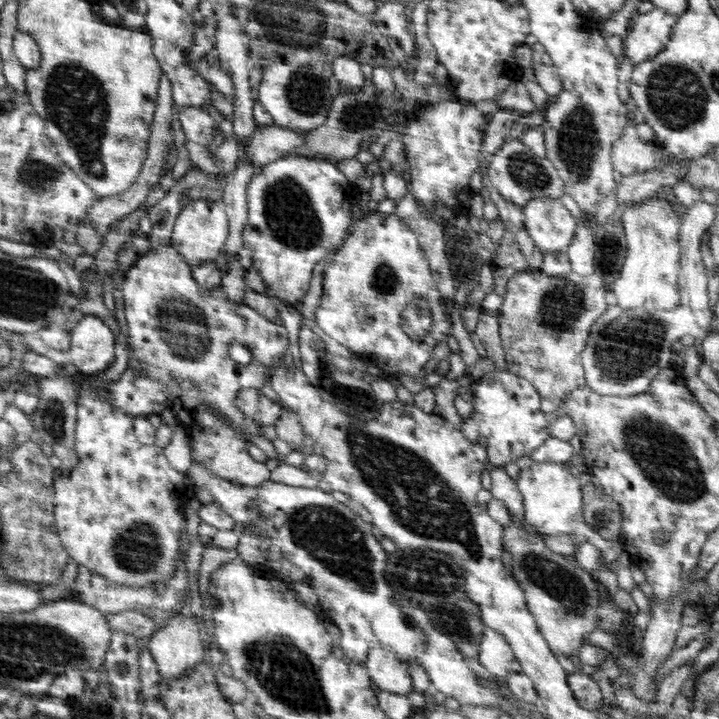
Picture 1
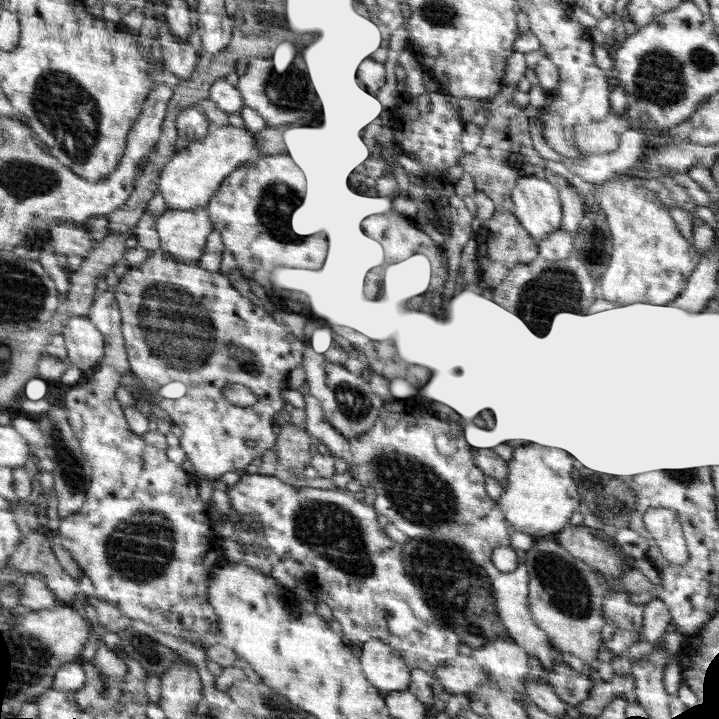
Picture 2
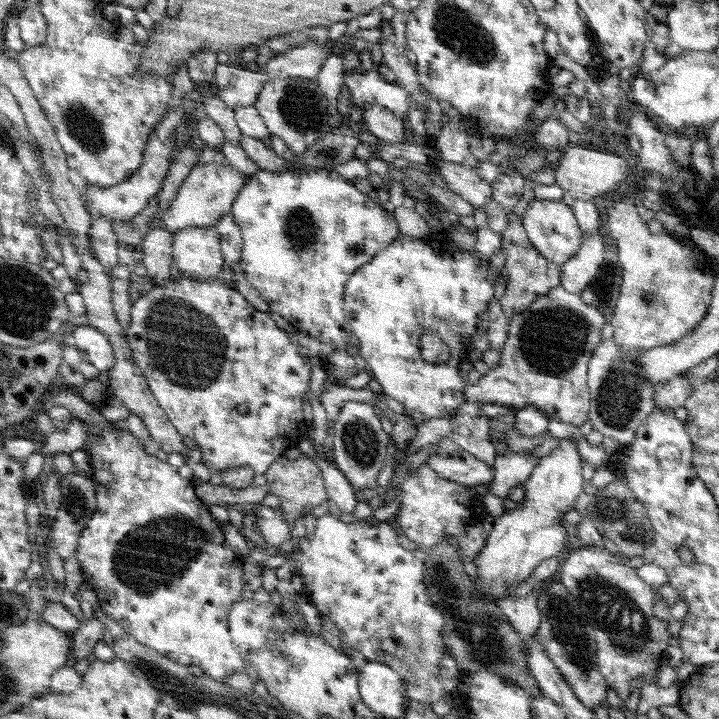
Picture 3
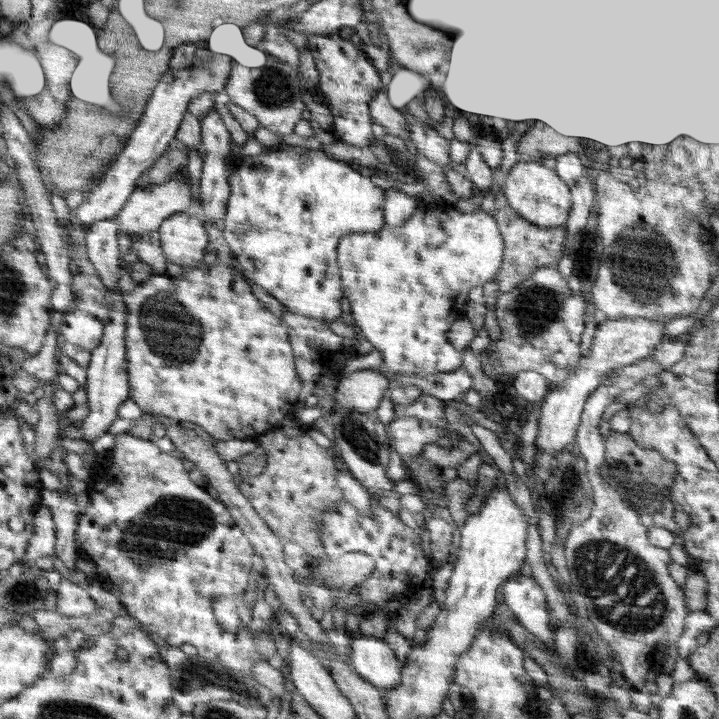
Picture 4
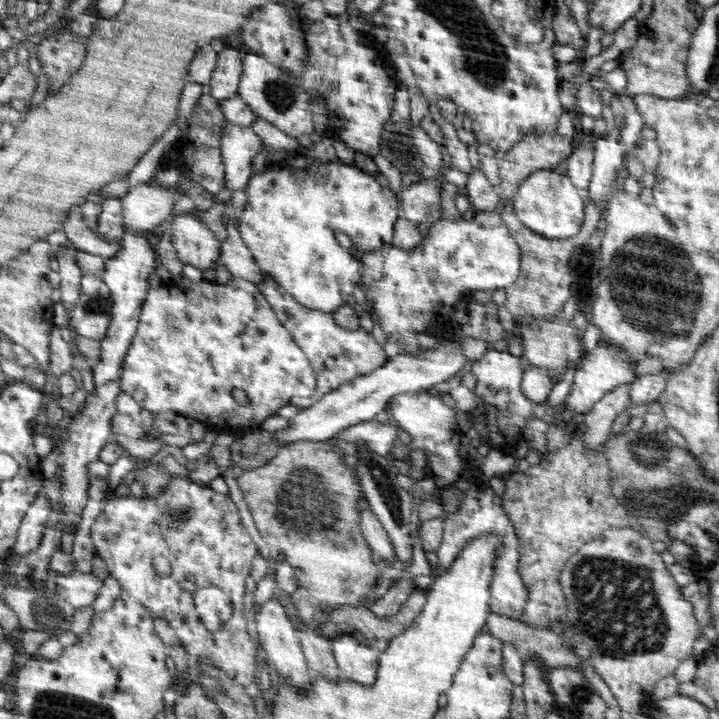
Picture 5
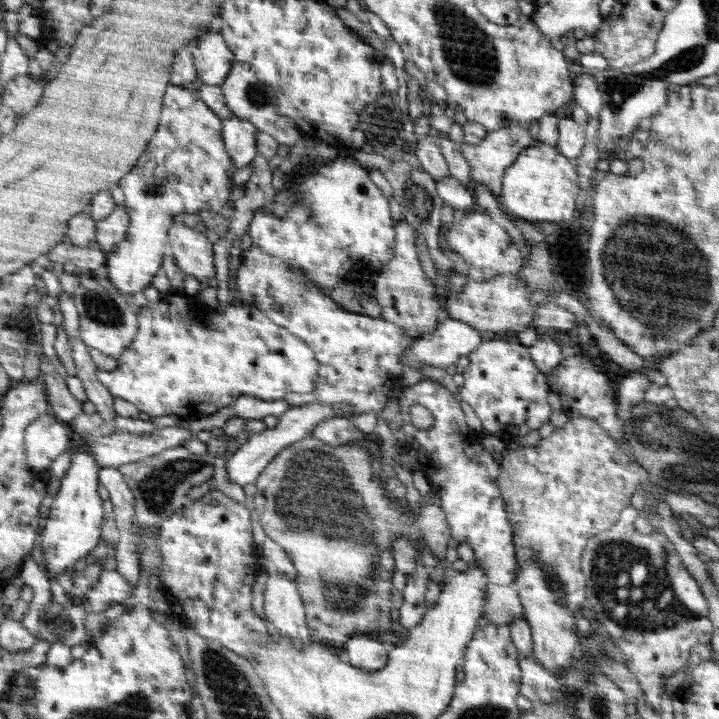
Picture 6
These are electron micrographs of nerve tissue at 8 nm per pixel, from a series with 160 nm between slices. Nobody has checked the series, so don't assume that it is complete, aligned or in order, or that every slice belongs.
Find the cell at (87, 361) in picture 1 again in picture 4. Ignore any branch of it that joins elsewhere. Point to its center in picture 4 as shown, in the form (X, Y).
(80, 327)

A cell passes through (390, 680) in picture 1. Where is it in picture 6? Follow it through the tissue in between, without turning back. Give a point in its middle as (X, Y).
(365, 652)

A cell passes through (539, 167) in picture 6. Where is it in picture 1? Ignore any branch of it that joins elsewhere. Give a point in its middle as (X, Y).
(552, 228)

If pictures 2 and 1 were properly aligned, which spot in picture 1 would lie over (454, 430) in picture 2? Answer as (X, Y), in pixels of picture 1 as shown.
(459, 437)

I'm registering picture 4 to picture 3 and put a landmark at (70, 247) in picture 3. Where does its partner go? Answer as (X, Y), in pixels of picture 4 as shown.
(55, 235)

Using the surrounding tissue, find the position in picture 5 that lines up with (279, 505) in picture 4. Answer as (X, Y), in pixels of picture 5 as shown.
(273, 506)

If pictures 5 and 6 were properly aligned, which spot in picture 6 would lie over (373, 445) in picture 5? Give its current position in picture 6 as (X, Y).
(376, 439)

